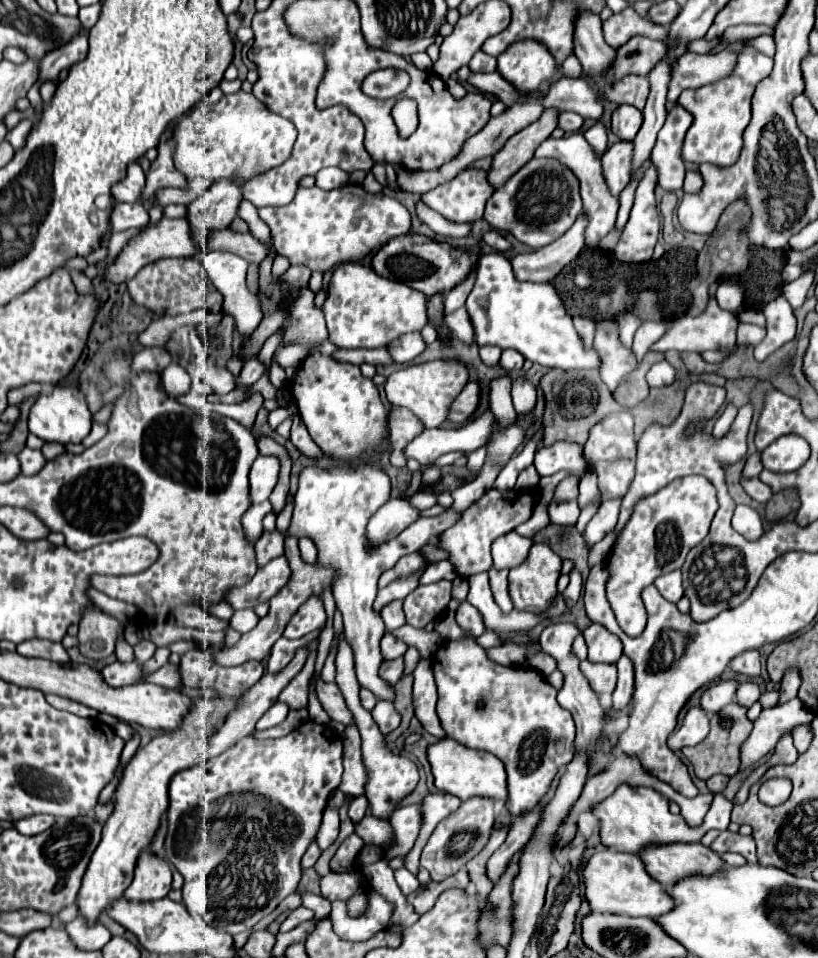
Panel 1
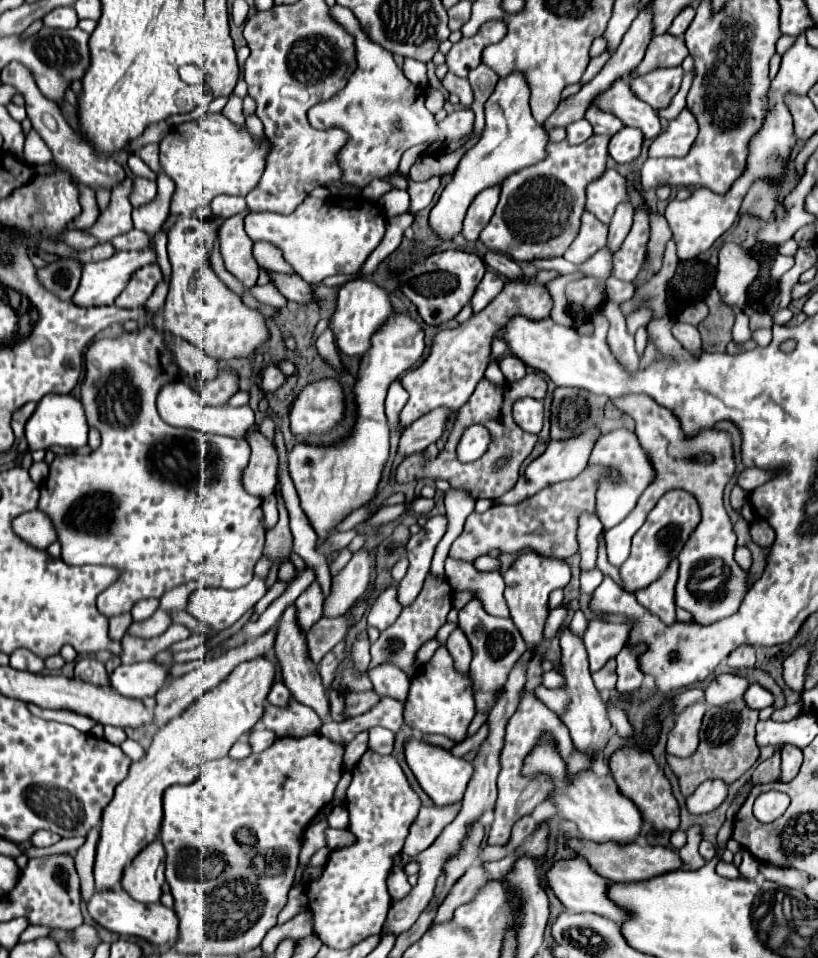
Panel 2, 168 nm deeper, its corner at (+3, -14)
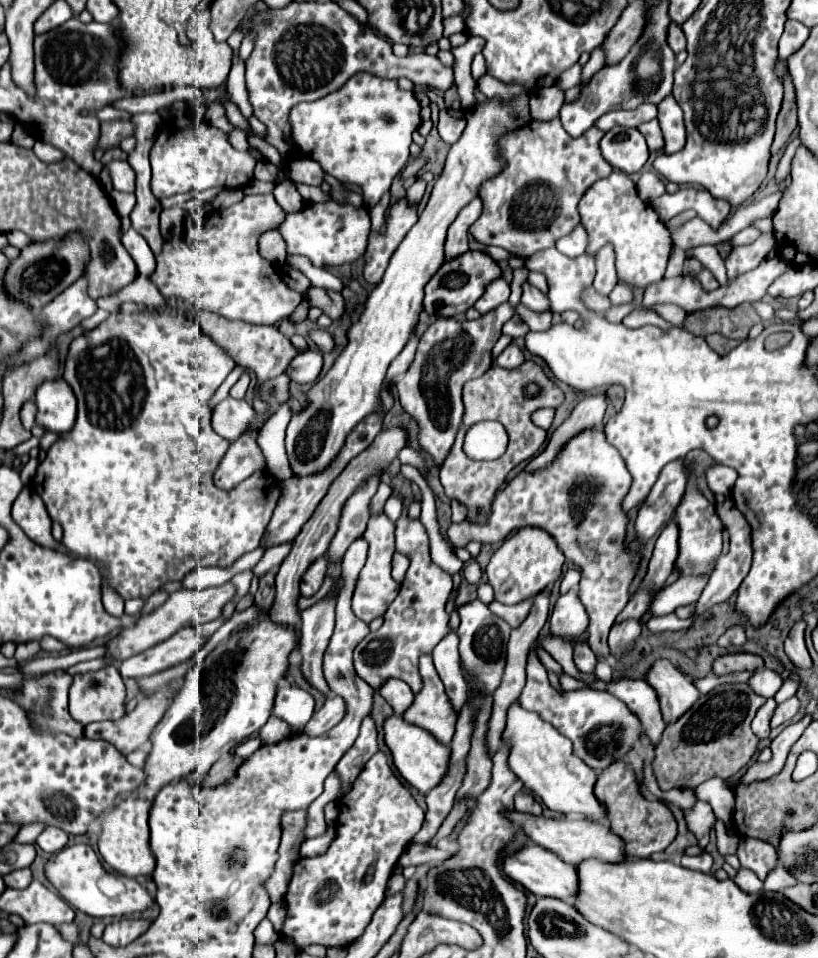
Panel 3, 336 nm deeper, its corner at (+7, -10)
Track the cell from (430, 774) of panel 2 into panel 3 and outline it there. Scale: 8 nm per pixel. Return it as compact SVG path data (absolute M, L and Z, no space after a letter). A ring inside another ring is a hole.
M392 716L384 722L384 740L392 752L394 766L398 768L400 776L410 786L414 786L420 794L428 794L430 788L436 788L442 782L442 776L446 776L448 766L450 766L450 748L440 744L424 728L408 724L400 716Z

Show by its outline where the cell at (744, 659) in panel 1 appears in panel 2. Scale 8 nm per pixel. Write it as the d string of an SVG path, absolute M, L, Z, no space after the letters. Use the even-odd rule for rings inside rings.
M738 646L734 648L730 654L730 658L726 658L726 664L730 668L754 668L754 662L756 662L756 656L754 656L754 646Z

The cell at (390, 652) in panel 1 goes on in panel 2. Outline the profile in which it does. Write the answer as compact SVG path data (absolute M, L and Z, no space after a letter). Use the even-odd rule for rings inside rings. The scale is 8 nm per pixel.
M382 664L374 670L370 670L368 678L374 684L374 690L378 692L378 696L382 696L382 698L388 696L388 698L406 702L408 690L410 690L410 680L400 668L394 668L392 664Z

